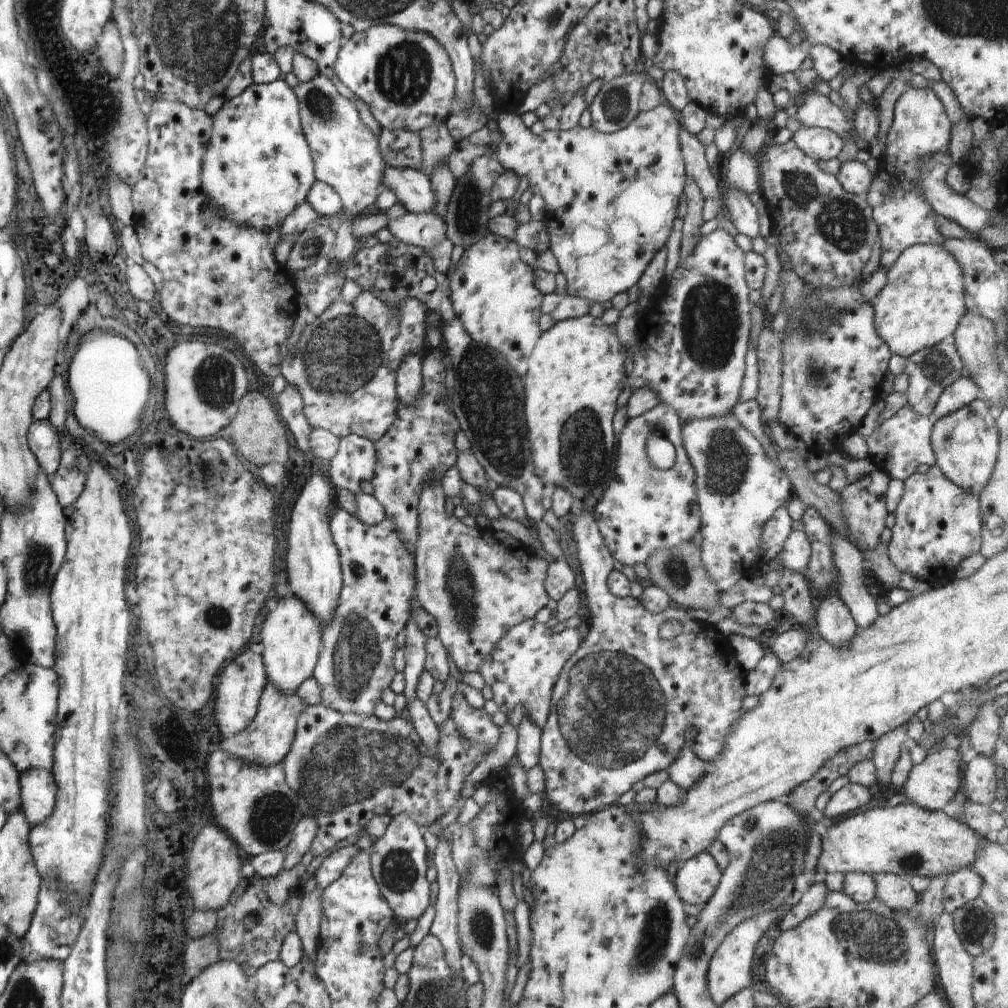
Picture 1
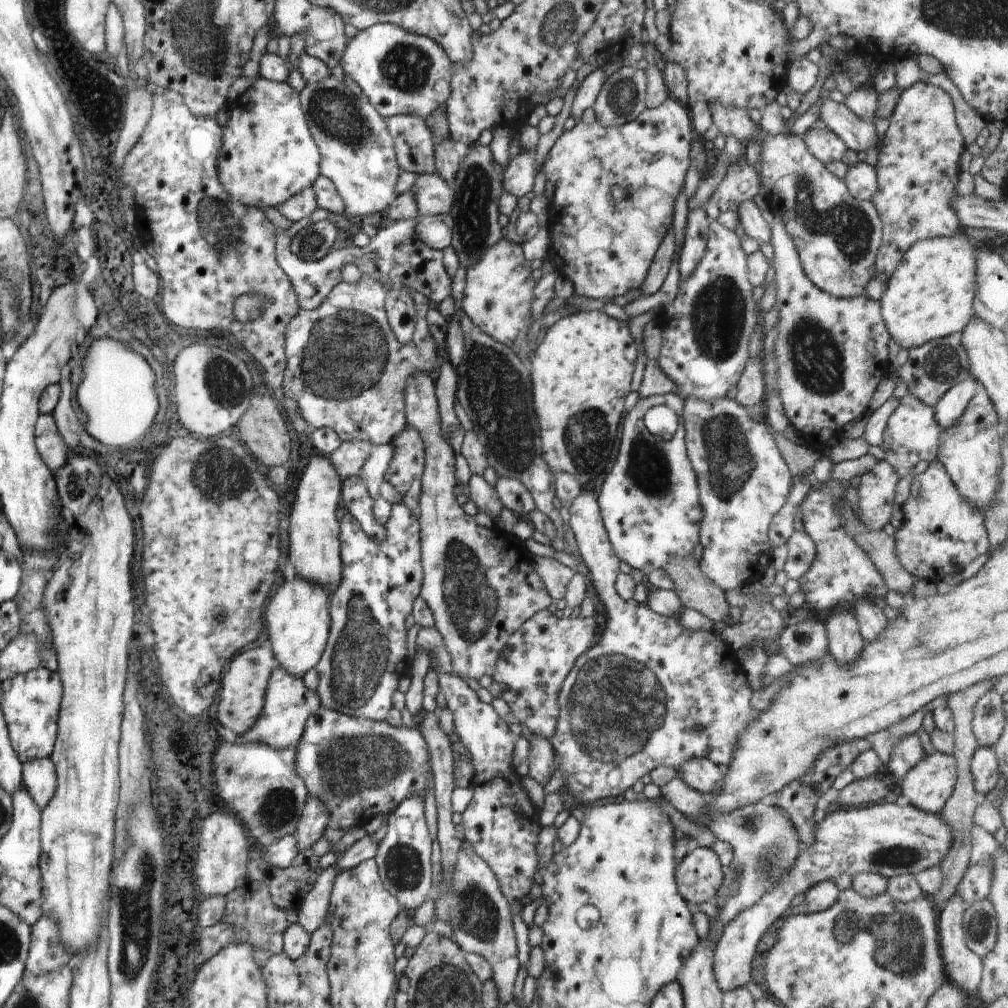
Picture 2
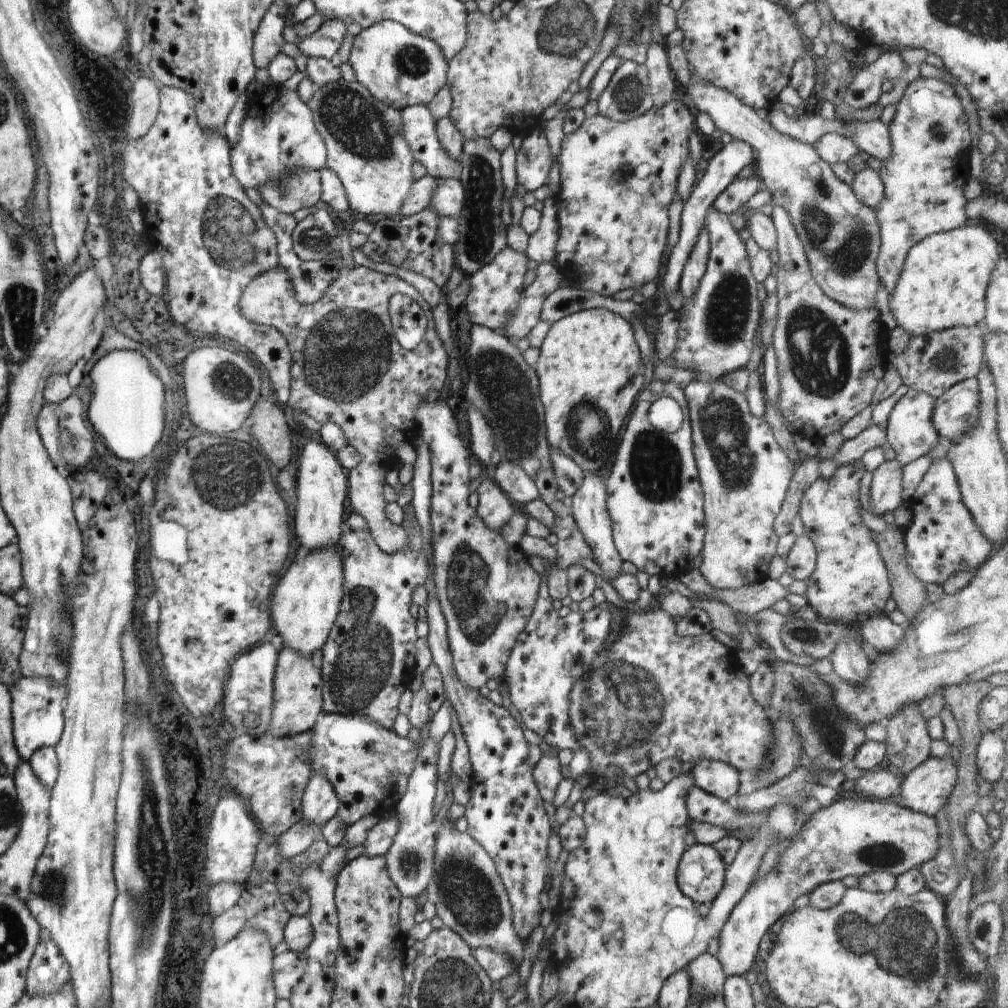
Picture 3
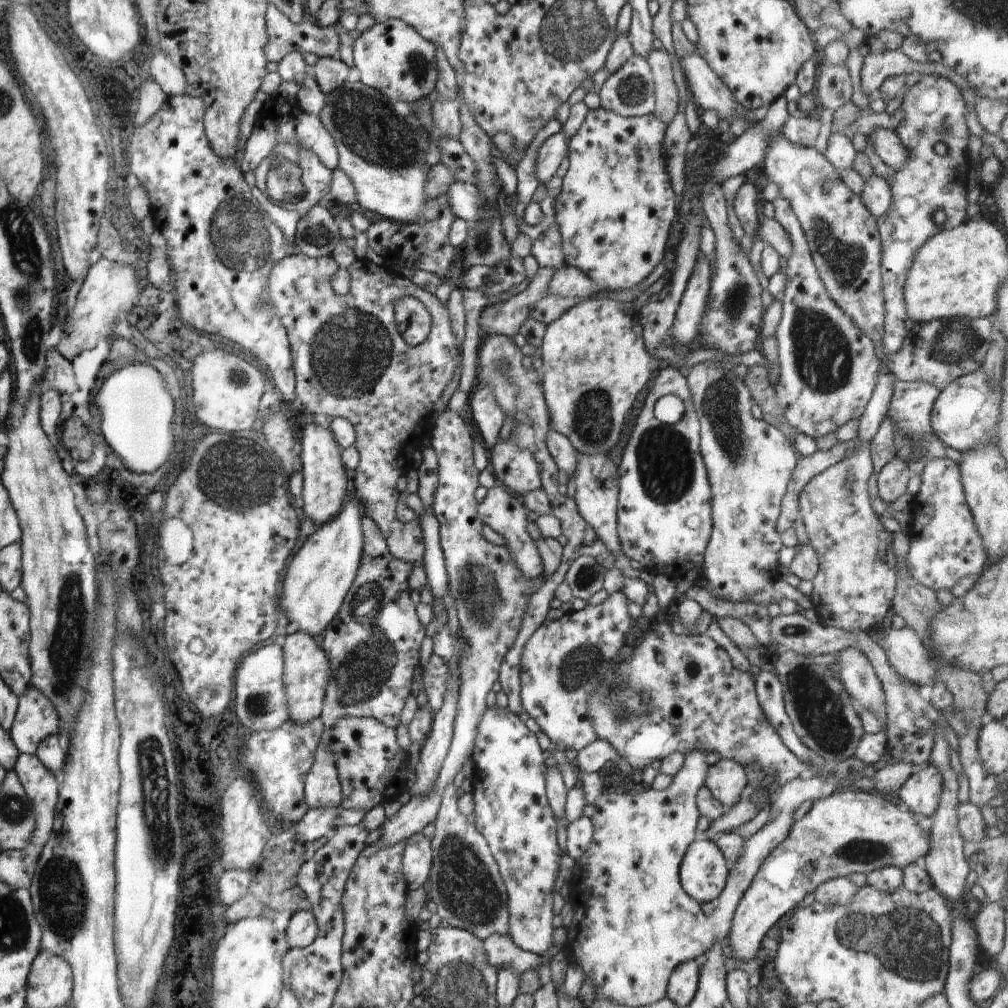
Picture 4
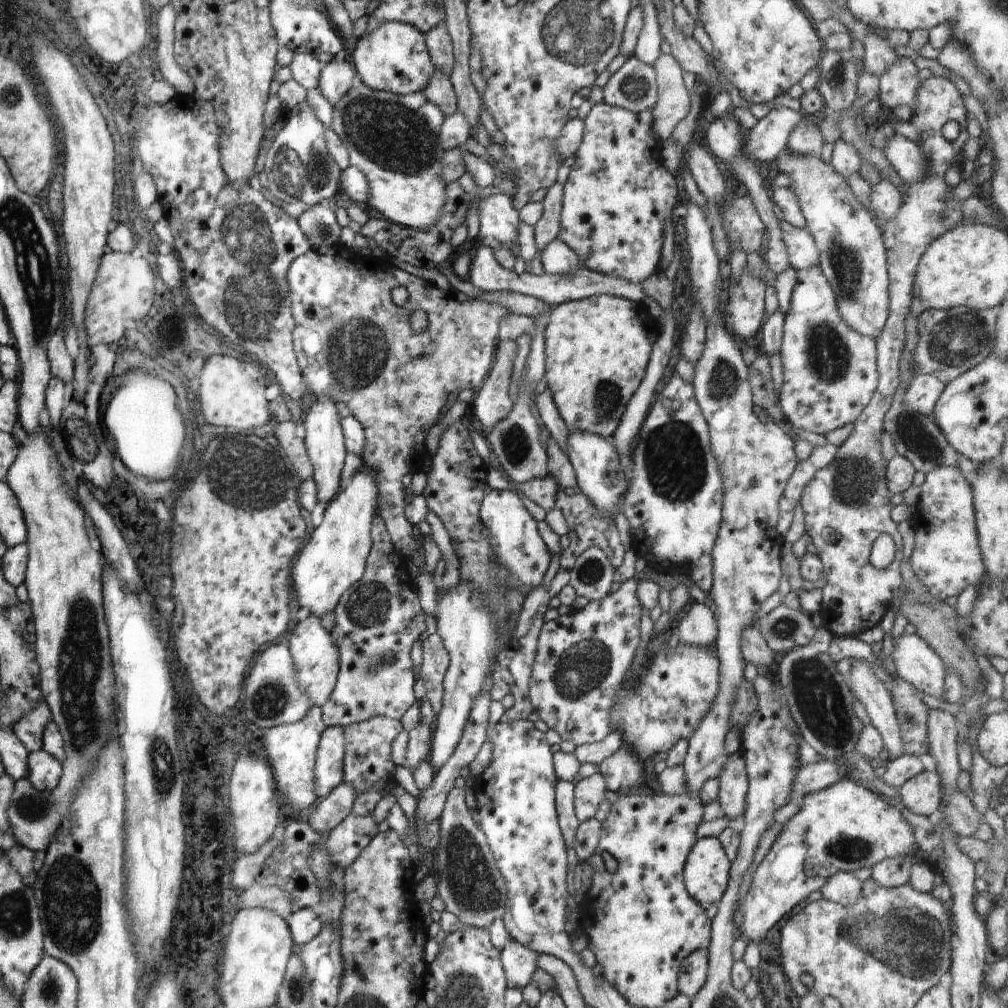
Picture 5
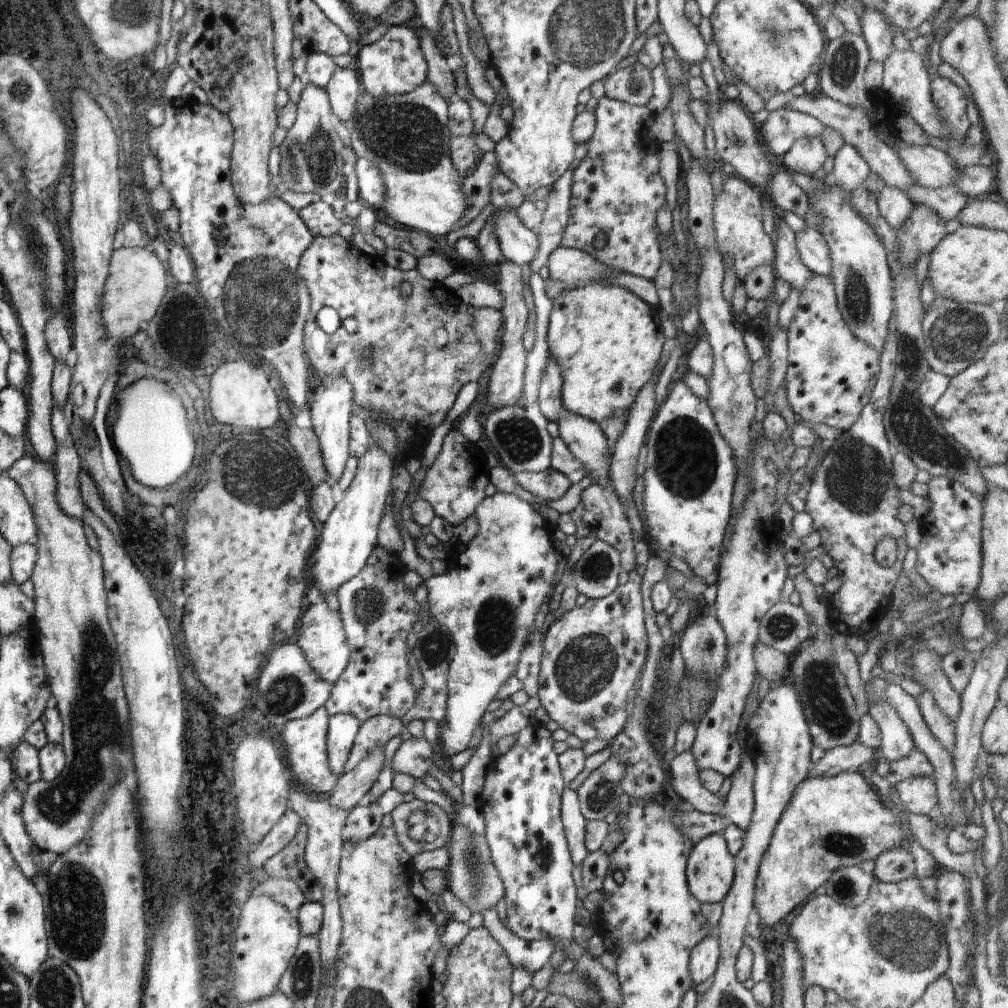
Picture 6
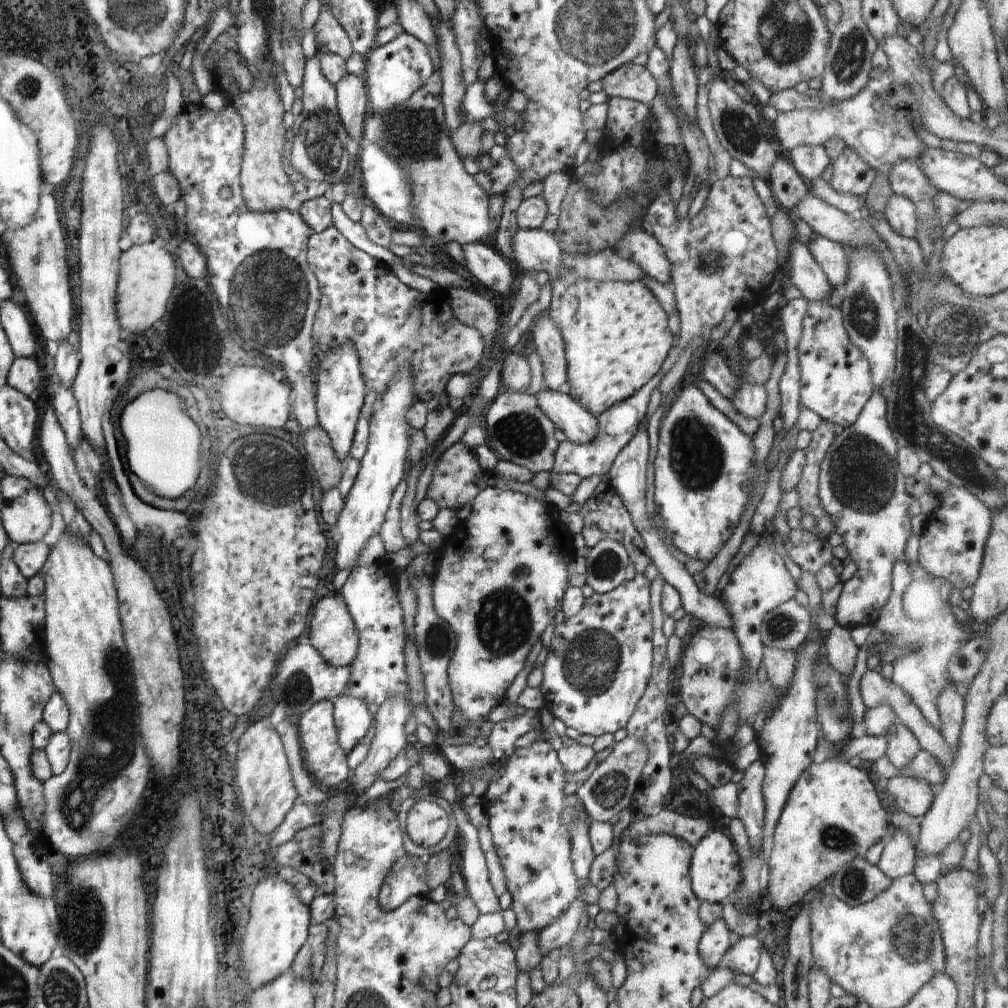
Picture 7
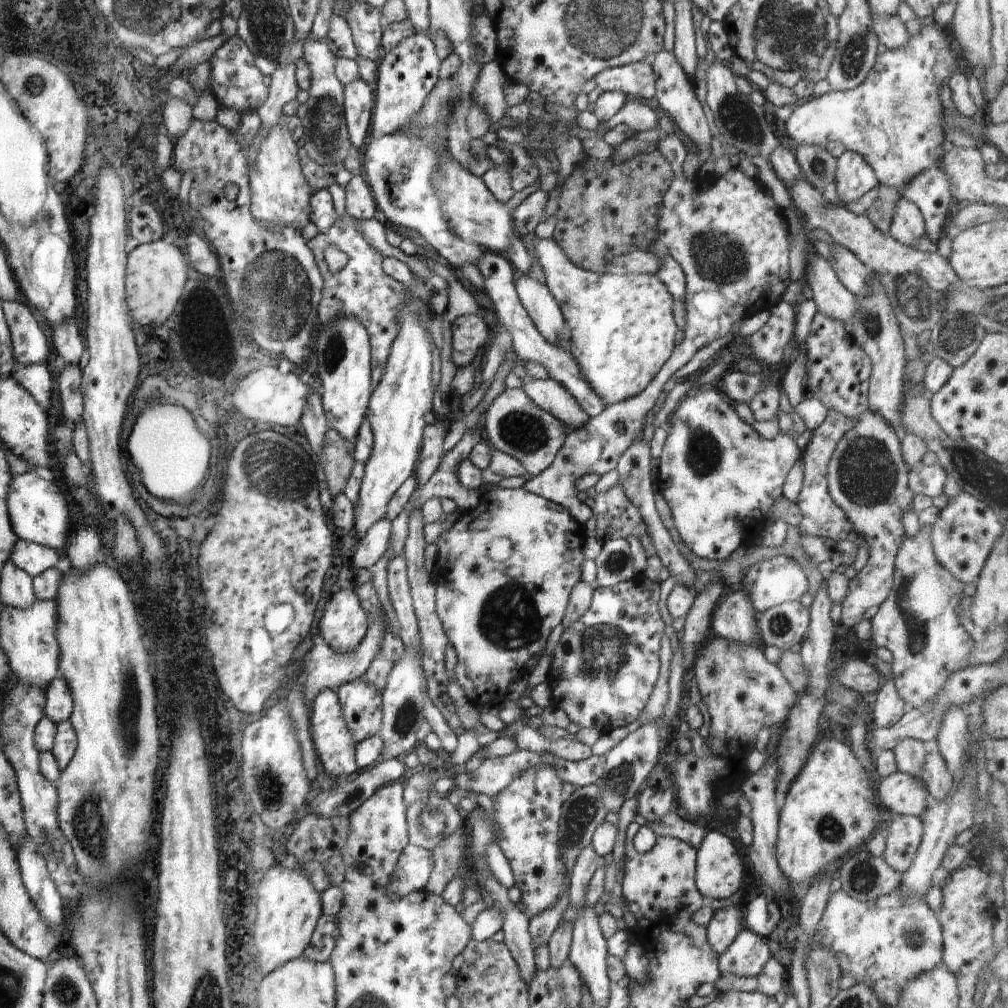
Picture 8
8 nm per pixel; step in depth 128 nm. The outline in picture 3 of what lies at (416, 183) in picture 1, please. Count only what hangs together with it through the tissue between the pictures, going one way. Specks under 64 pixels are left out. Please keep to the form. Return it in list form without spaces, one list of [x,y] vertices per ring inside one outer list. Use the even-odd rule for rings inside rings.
[[[458,178],[436,179],[429,208],[432,208],[439,217],[457,219],[460,216],[464,198],[465,192]]]

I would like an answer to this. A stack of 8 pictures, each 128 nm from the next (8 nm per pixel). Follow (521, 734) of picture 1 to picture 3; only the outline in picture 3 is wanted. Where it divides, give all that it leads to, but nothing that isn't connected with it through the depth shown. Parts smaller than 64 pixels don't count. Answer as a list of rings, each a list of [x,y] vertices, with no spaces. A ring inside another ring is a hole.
[[[557,750],[551,751],[550,754],[542,752],[533,768],[533,777],[543,800],[553,802],[556,787],[563,779],[560,769]]]

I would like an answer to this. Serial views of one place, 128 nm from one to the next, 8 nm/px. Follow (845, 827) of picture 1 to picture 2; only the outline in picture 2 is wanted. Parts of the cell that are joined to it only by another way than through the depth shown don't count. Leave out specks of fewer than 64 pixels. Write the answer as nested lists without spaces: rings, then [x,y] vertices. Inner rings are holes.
[[[895,802],[885,804],[873,804],[868,808],[848,808],[848,810],[836,810],[827,814],[822,822],[817,824],[815,841],[811,847],[801,846],[799,856],[792,870],[786,878],[779,882],[770,892],[748,910],[738,914],[724,928],[721,937],[717,941],[713,951],[714,976],[718,988],[724,993],[744,987],[751,980],[750,970],[752,959],[756,955],[756,946],[764,932],[780,917],[789,913],[790,902],[797,894],[806,892],[811,886],[819,882],[833,881],[837,876],[848,873],[851,877],[858,873],[876,873],[890,879],[898,875],[915,875],[927,868],[940,865],[953,844],[953,832],[951,826],[940,814],[924,812],[914,805],[899,806]]]

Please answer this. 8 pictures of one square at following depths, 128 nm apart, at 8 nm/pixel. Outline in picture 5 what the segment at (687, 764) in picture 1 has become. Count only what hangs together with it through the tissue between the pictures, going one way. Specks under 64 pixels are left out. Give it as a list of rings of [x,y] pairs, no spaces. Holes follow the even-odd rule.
[[[741,749],[730,755],[717,778],[720,782],[717,800],[721,804],[722,815],[730,821],[744,816],[749,785],[746,762]]]

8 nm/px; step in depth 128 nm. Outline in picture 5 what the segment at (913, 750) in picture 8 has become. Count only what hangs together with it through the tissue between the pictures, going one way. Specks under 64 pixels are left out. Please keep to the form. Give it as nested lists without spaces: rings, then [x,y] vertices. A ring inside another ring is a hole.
[[[864,660],[855,661],[846,678],[853,696],[864,704],[871,726],[878,730],[890,760],[904,755],[900,722],[888,685],[874,676],[871,665]]]

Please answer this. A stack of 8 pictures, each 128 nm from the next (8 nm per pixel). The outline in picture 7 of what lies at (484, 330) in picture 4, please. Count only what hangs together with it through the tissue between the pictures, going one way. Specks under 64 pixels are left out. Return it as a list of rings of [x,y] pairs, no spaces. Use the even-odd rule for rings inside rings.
[[[331,225],[323,232],[314,233],[310,236],[308,242],[308,267],[312,270],[316,281],[320,284],[320,306],[317,308],[316,320],[313,322],[312,339],[316,342],[318,350],[336,350],[338,346],[344,346],[344,341],[352,340],[358,358],[360,358],[360,370],[362,370],[362,378],[366,384],[366,391],[372,390],[376,392],[378,397],[388,388],[388,384],[392,382],[392,374],[396,374],[402,366],[412,364],[412,374],[416,380],[416,386],[412,388],[416,394],[416,401],[430,401],[434,396],[440,396],[439,406],[447,406],[449,398],[446,386],[448,380],[454,374],[468,374],[476,368],[484,356],[484,348],[486,342],[482,338],[482,334],[472,328],[465,326],[462,322],[458,322],[458,328],[452,328],[456,318],[453,312],[444,314],[444,322],[440,324],[440,312],[438,312],[438,326],[442,328],[428,328],[434,326],[434,322],[424,324],[424,318],[416,318],[416,316],[424,316],[424,310],[452,310],[447,290],[438,289],[430,294],[424,294],[418,290],[413,290],[402,284],[397,276],[382,261],[372,258],[370,254],[366,254],[362,250],[357,250],[356,246],[352,246],[348,240],[336,230],[336,226]],[[361,320],[364,324],[364,330],[359,333],[355,330],[356,323]]]

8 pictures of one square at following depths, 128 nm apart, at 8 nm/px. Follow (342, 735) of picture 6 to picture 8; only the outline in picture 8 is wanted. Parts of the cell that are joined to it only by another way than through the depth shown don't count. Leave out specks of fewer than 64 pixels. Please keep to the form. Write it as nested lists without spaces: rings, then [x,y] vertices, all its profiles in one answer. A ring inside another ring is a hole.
[[[360,678],[342,684],[337,694],[342,706],[342,718],[356,742],[363,742],[379,734],[382,726],[383,690]]]

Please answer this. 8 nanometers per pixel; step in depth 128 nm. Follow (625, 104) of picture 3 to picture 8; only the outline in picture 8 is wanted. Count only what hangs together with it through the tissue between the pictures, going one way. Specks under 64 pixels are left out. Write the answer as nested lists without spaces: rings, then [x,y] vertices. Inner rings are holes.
[[[645,61],[604,68],[594,81],[604,92],[624,92],[628,98],[639,98],[647,103],[653,103],[655,99],[654,72]]]

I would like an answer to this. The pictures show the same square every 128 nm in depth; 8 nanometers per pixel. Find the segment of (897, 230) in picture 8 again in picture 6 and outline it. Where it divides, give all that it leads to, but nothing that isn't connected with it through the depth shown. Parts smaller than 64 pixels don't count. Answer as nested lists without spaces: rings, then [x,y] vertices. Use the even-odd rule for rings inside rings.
[[[886,184],[877,192],[876,200],[880,214],[894,230],[903,225],[914,206],[906,192]]]

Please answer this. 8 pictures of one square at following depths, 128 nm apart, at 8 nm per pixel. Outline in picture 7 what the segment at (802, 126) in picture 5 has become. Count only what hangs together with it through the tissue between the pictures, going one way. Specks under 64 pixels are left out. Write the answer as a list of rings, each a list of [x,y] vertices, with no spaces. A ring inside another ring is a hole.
[[[808,145],[796,146],[786,156],[792,162],[792,166],[796,168],[796,172],[808,184],[816,178],[821,180],[822,173],[831,162],[823,145],[814,147]]]

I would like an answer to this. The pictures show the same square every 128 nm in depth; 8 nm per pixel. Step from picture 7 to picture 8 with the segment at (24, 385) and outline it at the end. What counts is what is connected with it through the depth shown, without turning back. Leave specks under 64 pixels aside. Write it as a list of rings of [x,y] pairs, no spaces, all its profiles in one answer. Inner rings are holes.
[[[17,365],[12,377],[22,384],[44,410],[51,408],[51,375],[46,365]]]

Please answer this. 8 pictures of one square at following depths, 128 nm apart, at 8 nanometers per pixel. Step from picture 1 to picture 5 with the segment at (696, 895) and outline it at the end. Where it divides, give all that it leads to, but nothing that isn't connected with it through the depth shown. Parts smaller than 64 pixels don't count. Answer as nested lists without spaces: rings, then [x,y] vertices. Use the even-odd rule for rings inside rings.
[[[717,837],[697,840],[684,866],[684,885],[705,910],[719,903],[729,882],[731,863]]]

